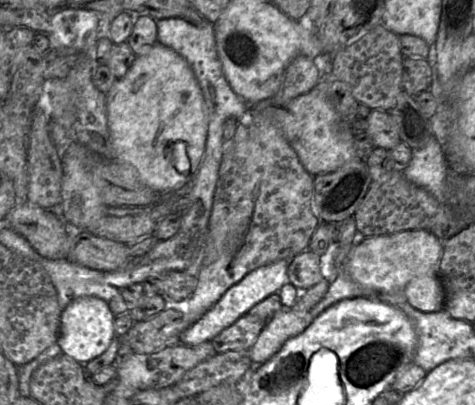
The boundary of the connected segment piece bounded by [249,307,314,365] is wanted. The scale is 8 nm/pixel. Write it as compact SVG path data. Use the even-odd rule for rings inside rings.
M314 307L308 311L294 311L293 309L288 308L277 312L261 331L256 342L249 350L252 363L254 365L259 365L266 362L282 348L287 340L305 331L313 319L311 314L313 309Z

